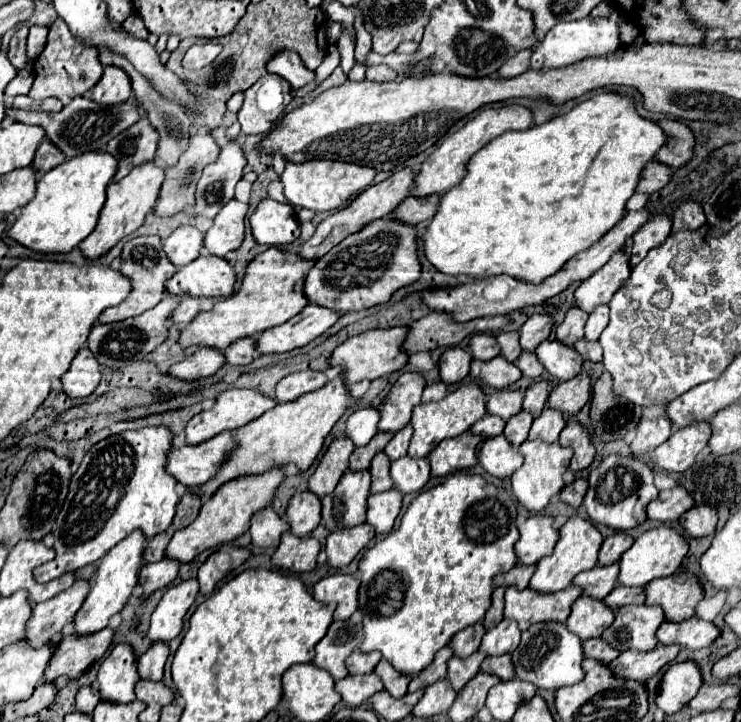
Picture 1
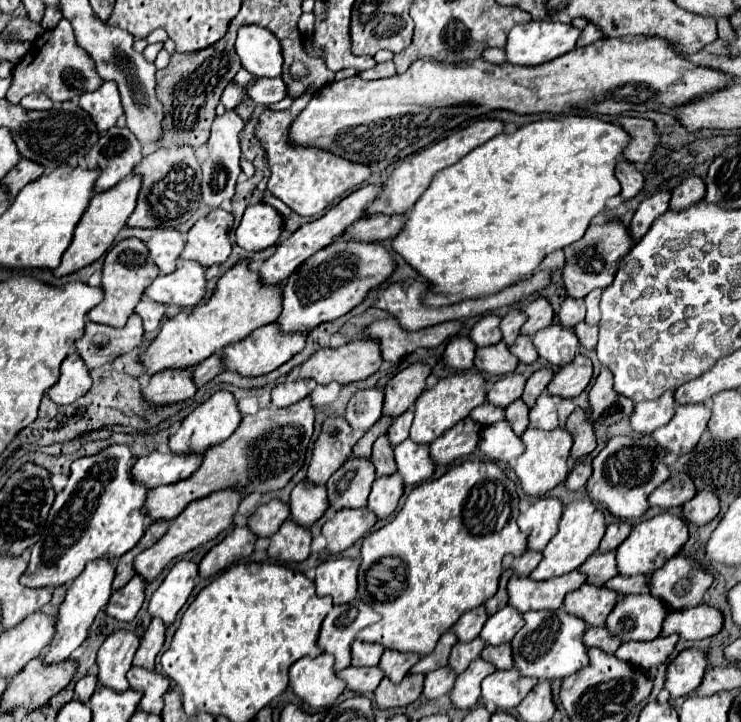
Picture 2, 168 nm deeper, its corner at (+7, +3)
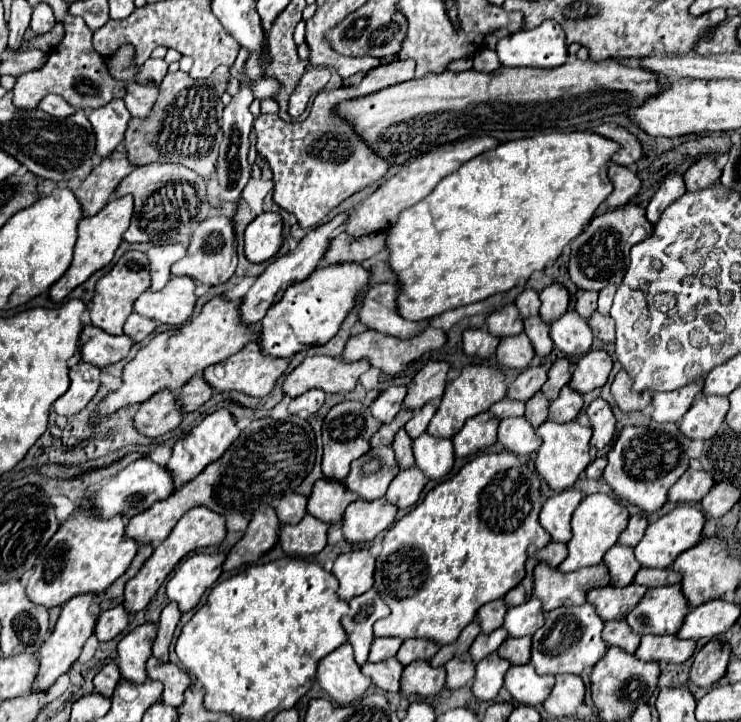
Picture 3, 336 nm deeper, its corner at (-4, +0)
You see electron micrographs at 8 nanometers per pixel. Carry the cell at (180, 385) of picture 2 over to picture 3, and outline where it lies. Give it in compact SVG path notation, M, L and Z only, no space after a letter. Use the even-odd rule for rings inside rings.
M165 389L139 405L133 423L141 435L155 439L179 427L181 419L183 419L183 411L175 401L175 395Z

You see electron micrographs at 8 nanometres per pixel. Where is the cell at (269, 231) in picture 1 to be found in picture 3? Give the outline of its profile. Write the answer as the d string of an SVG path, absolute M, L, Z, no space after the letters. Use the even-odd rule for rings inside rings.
M261 213L245 229L245 257L251 263L263 263L271 259L281 243L283 221L277 213Z

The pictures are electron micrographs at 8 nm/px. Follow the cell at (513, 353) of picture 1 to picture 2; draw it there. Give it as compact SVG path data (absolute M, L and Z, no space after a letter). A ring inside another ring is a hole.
M512 310L502 318L500 330L502 330L502 340L506 342L506 346L514 344L524 322L526 322L526 316L524 316L524 312L518 312L518 310Z

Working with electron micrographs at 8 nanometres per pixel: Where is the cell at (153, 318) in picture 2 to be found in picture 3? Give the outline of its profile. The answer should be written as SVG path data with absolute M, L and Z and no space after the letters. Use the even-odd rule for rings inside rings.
M133 313L133 315L125 321L125 325L123 325L123 333L125 333L127 337L131 337L133 343L139 343L139 341L143 341L149 333L153 333L155 327L157 327L155 321Z

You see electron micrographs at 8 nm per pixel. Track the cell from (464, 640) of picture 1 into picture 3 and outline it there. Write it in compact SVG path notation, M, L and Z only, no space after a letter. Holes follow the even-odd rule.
M497 599L497 601L491 601L491 603L485 603L481 609L479 609L479 621L481 621L481 629L485 633L491 633L495 629L499 629L503 625L503 617L507 613L507 605L503 599Z

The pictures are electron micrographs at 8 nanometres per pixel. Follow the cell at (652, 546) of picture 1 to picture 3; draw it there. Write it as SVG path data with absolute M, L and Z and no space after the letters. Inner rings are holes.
M677 505L671 513L663 515L655 523L651 523L641 539L641 543L635 547L635 557L643 567L671 567L679 553L691 549L699 539L705 525L705 515L695 509L693 505Z

